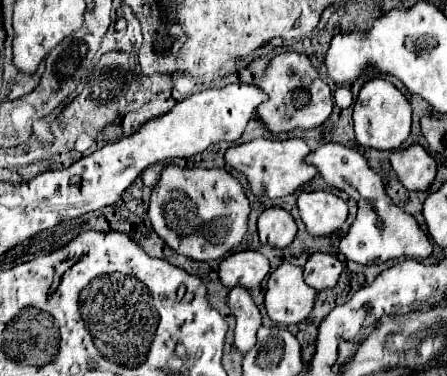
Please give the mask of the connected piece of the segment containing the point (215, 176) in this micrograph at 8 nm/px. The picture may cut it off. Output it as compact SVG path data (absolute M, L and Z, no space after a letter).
M166 166L162 170L162 176L158 184L152 190L150 196L150 210L148 218L152 222L154 232L178 254L190 256L194 260L216 260L226 256L230 250L234 250L246 230L248 230L248 214L250 214L250 202L244 194L242 184L224 168L188 168L188 166Z

